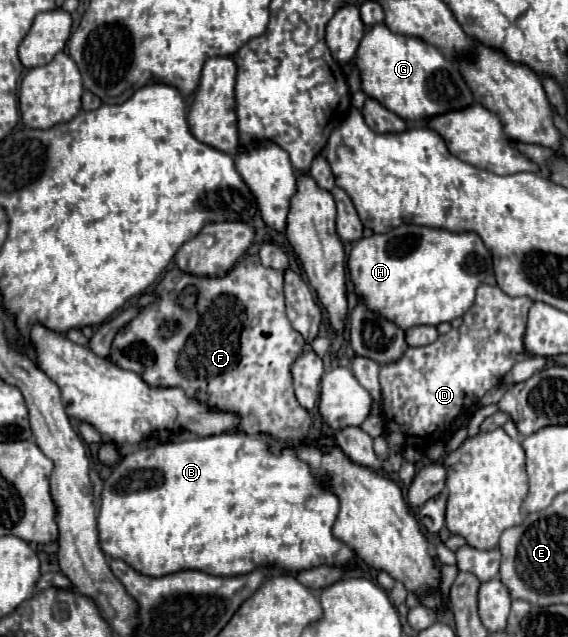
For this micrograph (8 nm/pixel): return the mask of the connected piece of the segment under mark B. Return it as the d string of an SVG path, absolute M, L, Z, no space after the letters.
M214 434L214 436L190 436L182 438L178 442L166 442L166 444L154 444L154 446L144 446L128 456L112 470L112 474L104 482L102 490L102 506L98 514L98 530L100 530L100 546L110 558L120 558L134 570L146 576L166 576L172 572L180 570L202 570L212 576L238 576L238 574L248 574L250 570L256 570L258 566L268 566L272 564L274 568L280 570L290 570L290 572L300 572L308 570L314 566L346 566L354 562L356 554L354 550L338 540L332 532L334 520L338 516L338 496L330 490L328 486L328 476L314 476L310 472L310 466L302 462L296 454L296 446L286 446L280 450L280 454L274 454L270 450L270 440L262 436L248 436L248 434Z

